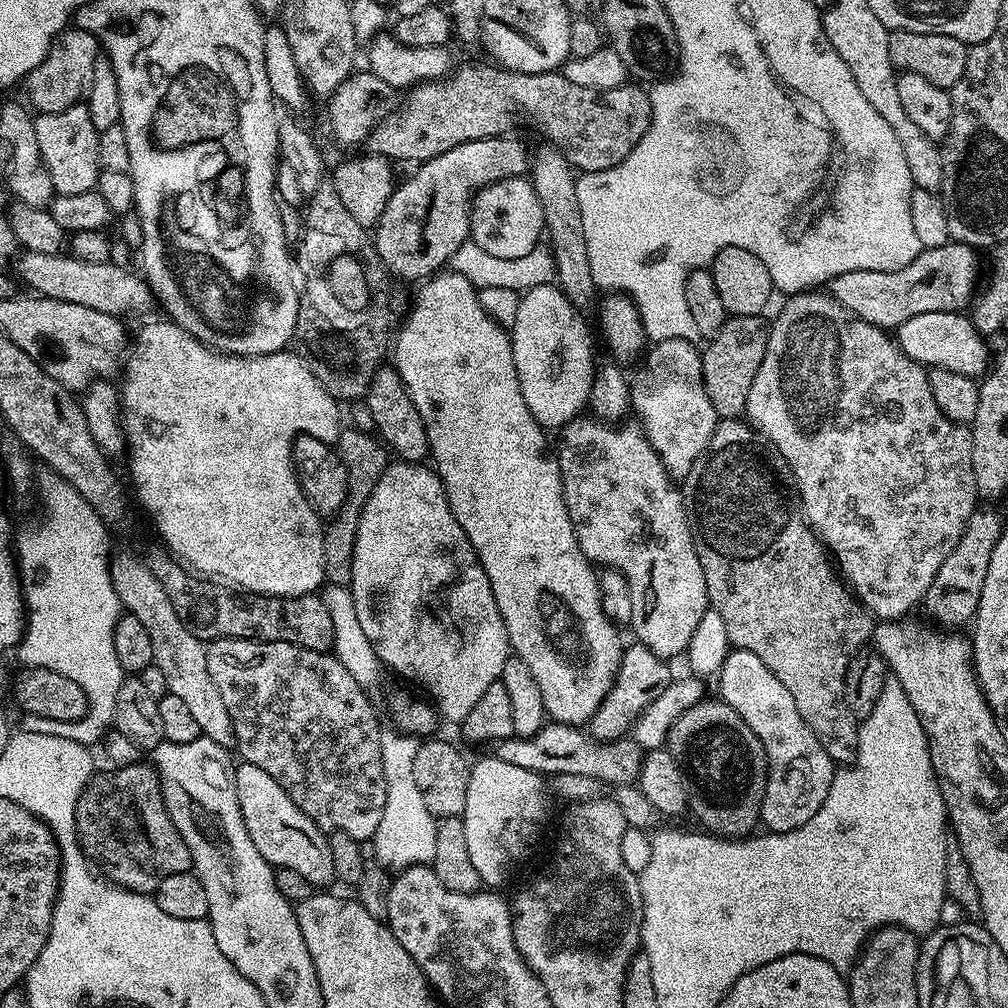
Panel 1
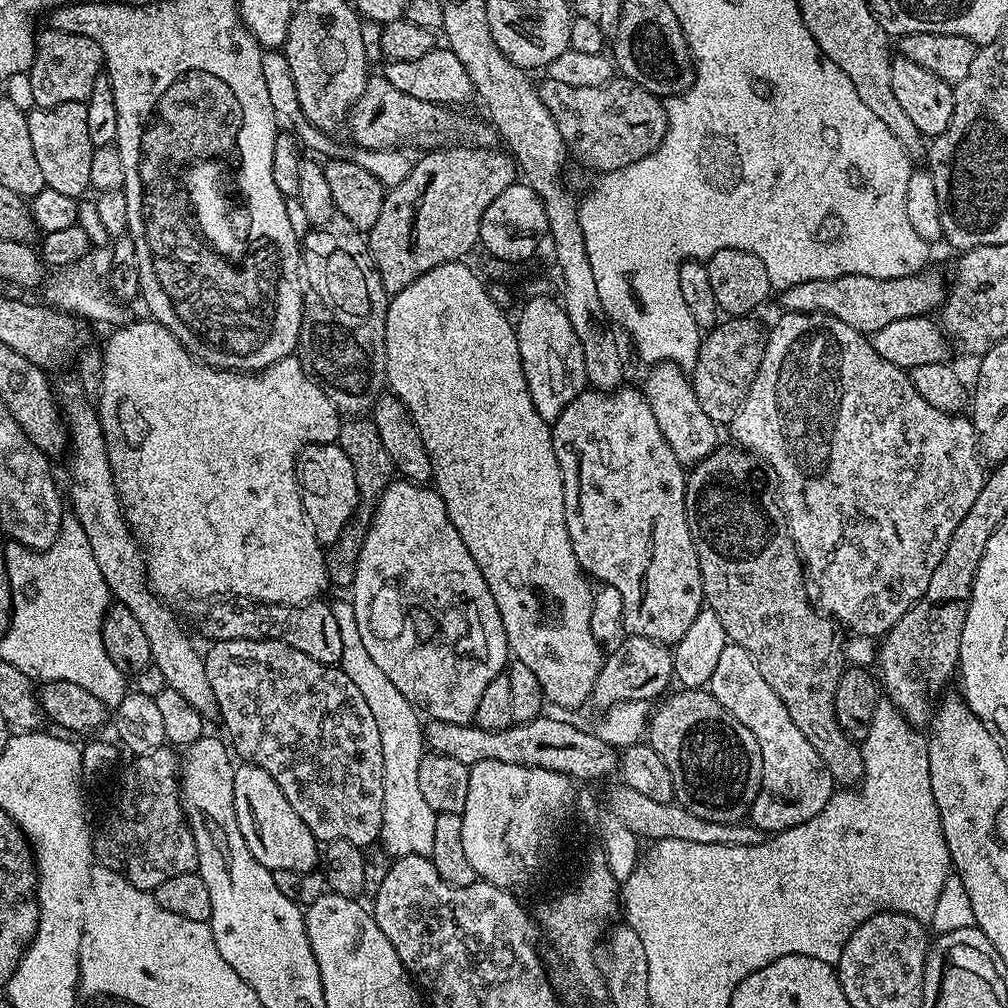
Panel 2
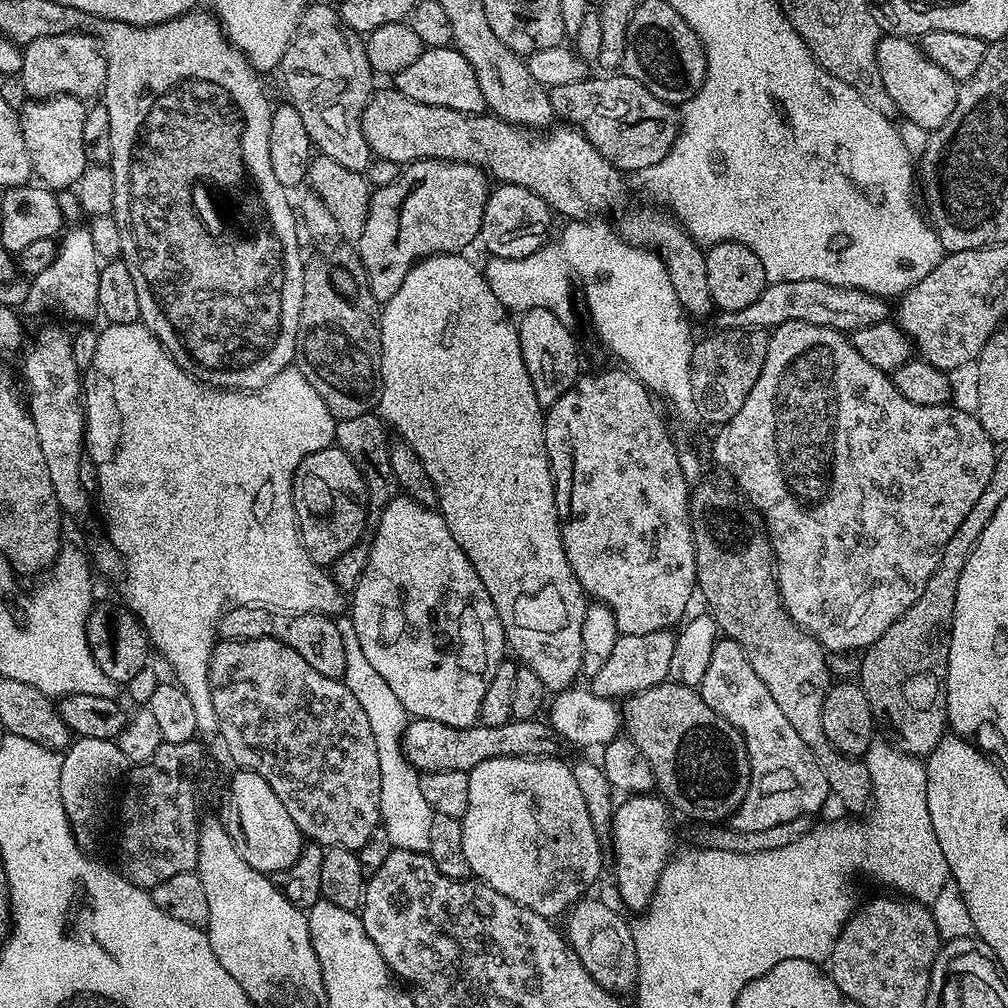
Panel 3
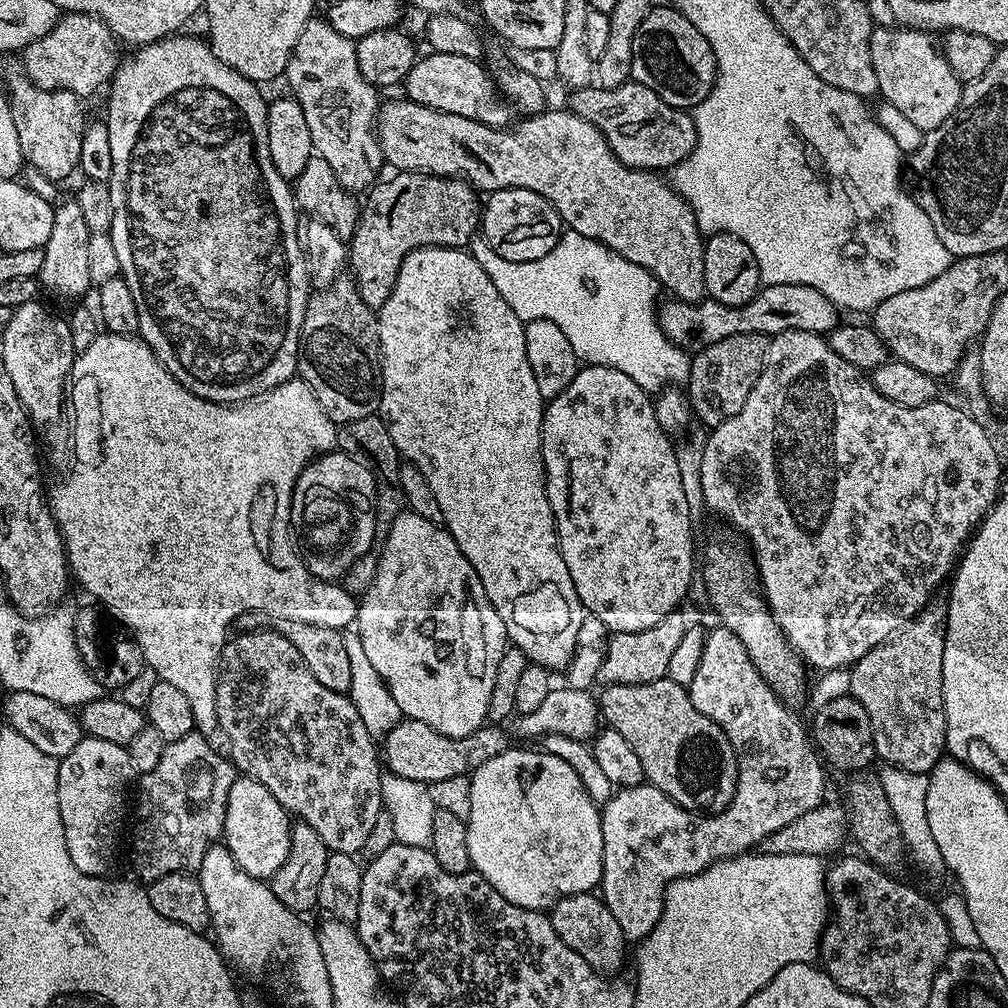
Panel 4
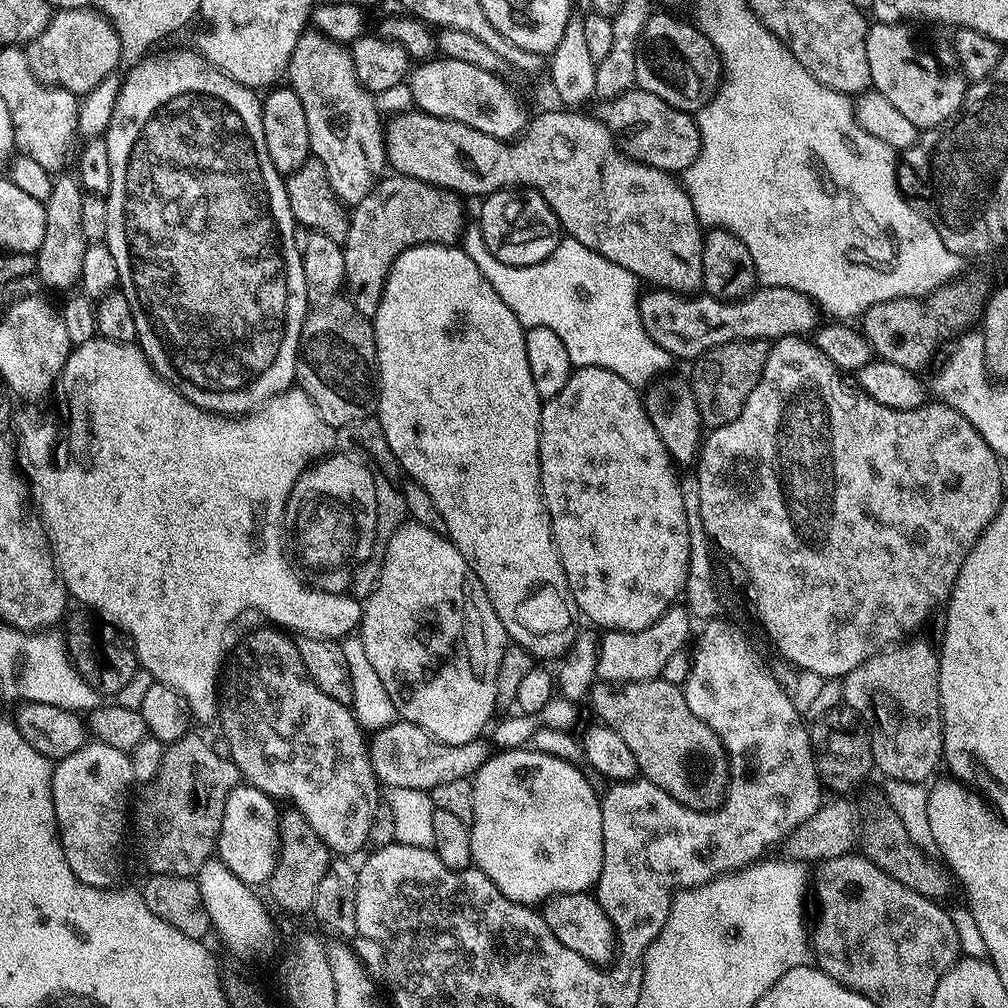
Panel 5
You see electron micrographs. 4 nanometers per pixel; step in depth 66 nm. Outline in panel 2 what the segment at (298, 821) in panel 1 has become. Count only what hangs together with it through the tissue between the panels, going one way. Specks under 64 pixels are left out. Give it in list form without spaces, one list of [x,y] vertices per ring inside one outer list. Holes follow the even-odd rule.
[[[237,763],[235,770],[234,814],[238,818],[238,830],[242,830],[246,846],[250,846],[250,854],[254,854],[262,866],[273,870],[301,874],[313,871],[322,860],[321,845],[316,836],[310,834],[310,826],[294,814],[290,802],[286,802],[286,794],[278,790],[278,782],[274,782],[266,770],[253,764]]]

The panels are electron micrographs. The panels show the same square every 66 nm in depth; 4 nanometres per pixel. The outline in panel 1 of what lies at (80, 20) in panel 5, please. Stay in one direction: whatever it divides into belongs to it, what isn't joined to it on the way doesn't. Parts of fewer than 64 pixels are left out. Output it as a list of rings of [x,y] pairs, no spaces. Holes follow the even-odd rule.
[[[75,26],[65,28],[52,41],[52,49],[44,61],[26,77],[27,103],[37,113],[61,112],[81,103],[90,90],[90,78],[94,78],[94,62],[101,52],[100,41],[94,38],[94,34]]]

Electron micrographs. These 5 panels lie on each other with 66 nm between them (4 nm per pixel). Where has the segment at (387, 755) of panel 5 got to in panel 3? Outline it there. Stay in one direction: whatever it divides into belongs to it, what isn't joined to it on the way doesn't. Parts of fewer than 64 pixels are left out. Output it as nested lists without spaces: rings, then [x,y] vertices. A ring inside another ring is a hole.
[[[540,718],[531,720],[512,719],[502,726],[486,726],[479,722],[471,724],[469,728],[446,726],[442,722],[433,720],[409,719],[408,728],[404,731],[404,751],[408,760],[419,773],[437,772],[438,770],[458,770],[471,772],[478,762],[486,762],[490,758],[526,758],[527,756],[556,756],[562,746],[551,725]]]

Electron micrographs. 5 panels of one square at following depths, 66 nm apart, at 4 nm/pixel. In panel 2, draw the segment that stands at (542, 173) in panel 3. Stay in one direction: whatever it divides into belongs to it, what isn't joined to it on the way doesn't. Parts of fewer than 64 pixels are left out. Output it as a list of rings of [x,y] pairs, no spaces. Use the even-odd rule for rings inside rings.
[[[383,74],[369,75],[362,94],[352,103],[352,110],[348,113],[346,128],[352,131],[351,139],[362,147],[374,149],[399,149],[404,144],[425,144],[423,147],[428,150],[437,146],[447,145],[449,142],[456,142],[464,132],[464,124],[455,116],[455,111],[439,104],[431,104],[418,98],[410,98],[410,94],[402,94]]]

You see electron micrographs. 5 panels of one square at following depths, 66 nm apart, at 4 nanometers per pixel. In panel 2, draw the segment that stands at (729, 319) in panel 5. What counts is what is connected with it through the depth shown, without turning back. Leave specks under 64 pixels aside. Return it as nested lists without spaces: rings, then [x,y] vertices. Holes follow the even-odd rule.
[[[932,266],[922,272],[915,272],[906,278],[870,278],[866,274],[846,274],[829,280],[798,282],[779,293],[781,309],[784,312],[825,312],[827,316],[854,326],[854,330],[875,334],[882,326],[898,322],[911,316],[926,316],[935,313],[944,303],[946,276],[935,272]]]

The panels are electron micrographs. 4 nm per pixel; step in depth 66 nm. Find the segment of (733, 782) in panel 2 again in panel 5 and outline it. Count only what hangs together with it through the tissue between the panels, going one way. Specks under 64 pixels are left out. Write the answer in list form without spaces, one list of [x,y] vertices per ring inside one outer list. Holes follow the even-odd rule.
[[[661,678],[618,684],[595,681],[588,702],[601,723],[621,735],[633,751],[636,767],[670,798],[690,810],[710,812],[719,808],[726,787],[726,757],[720,739],[686,706],[684,689]]]

